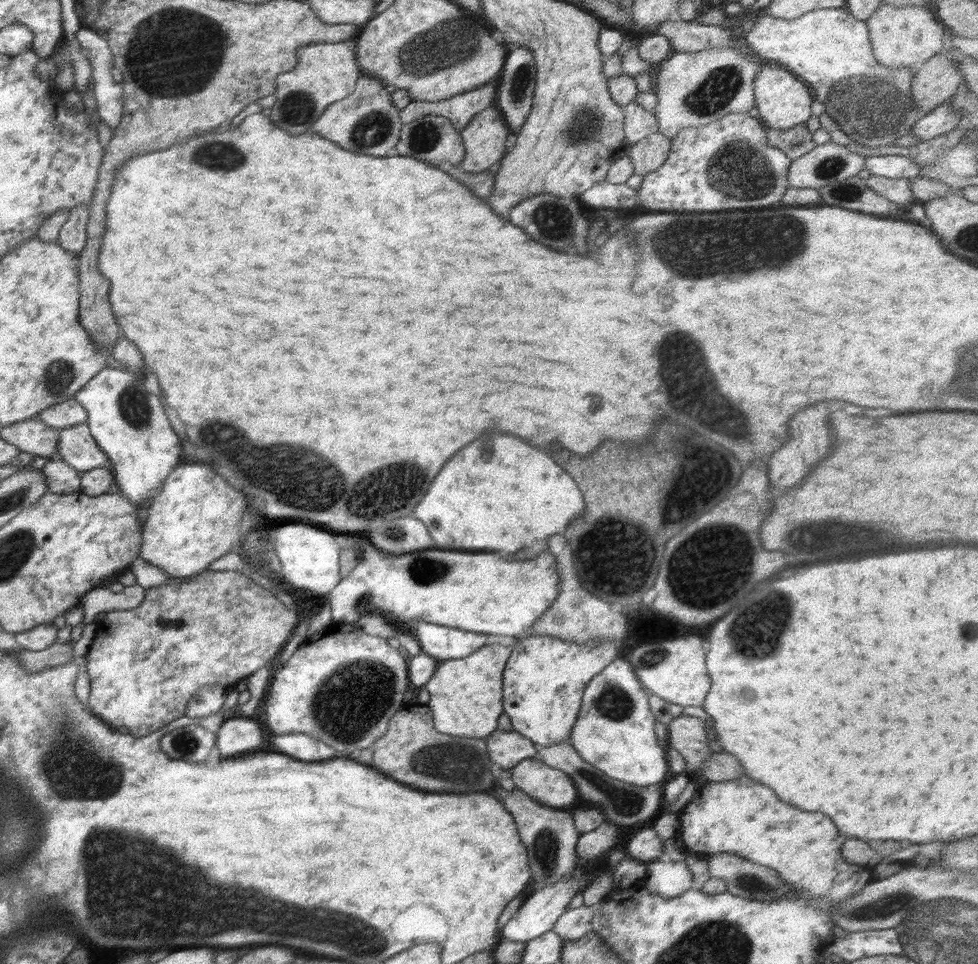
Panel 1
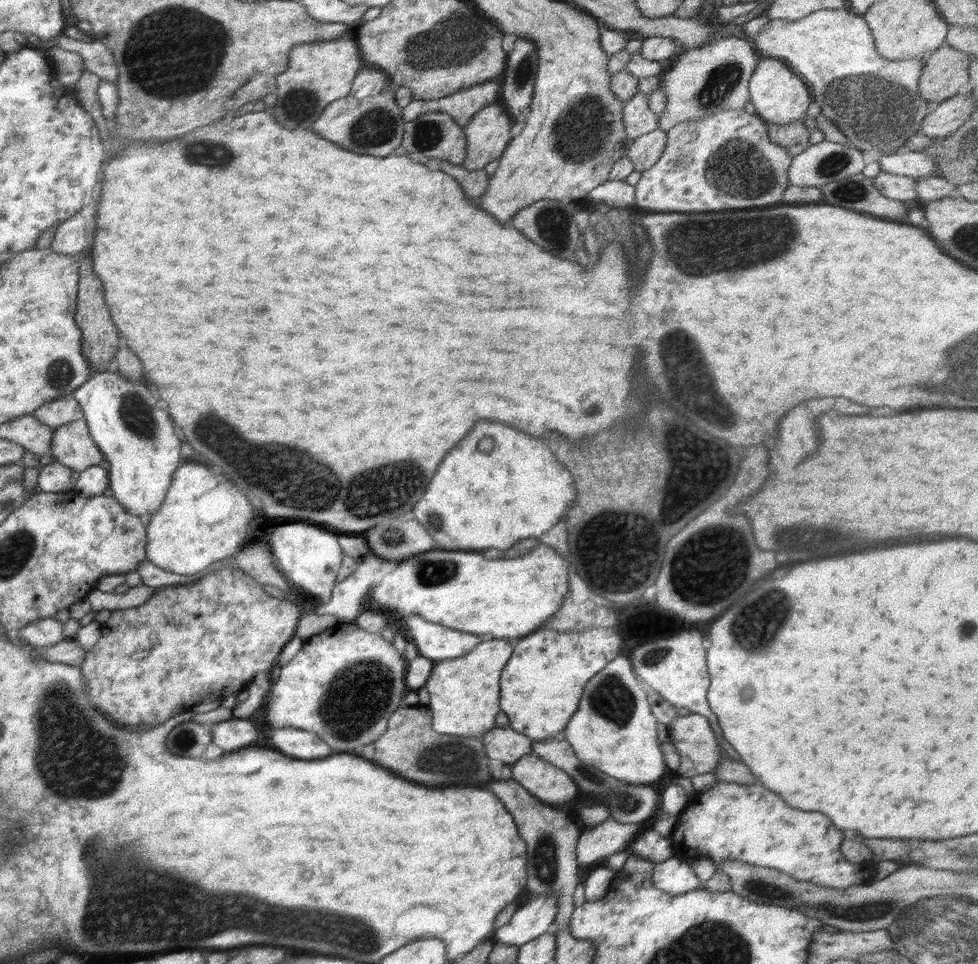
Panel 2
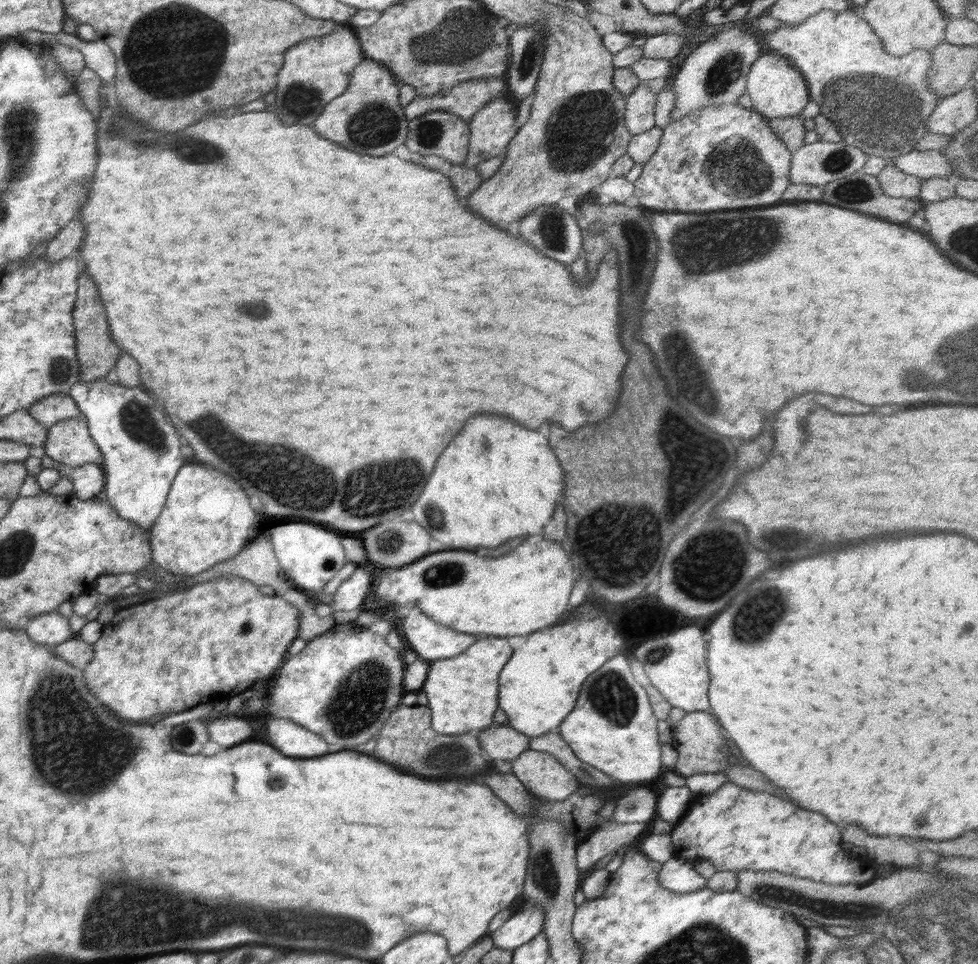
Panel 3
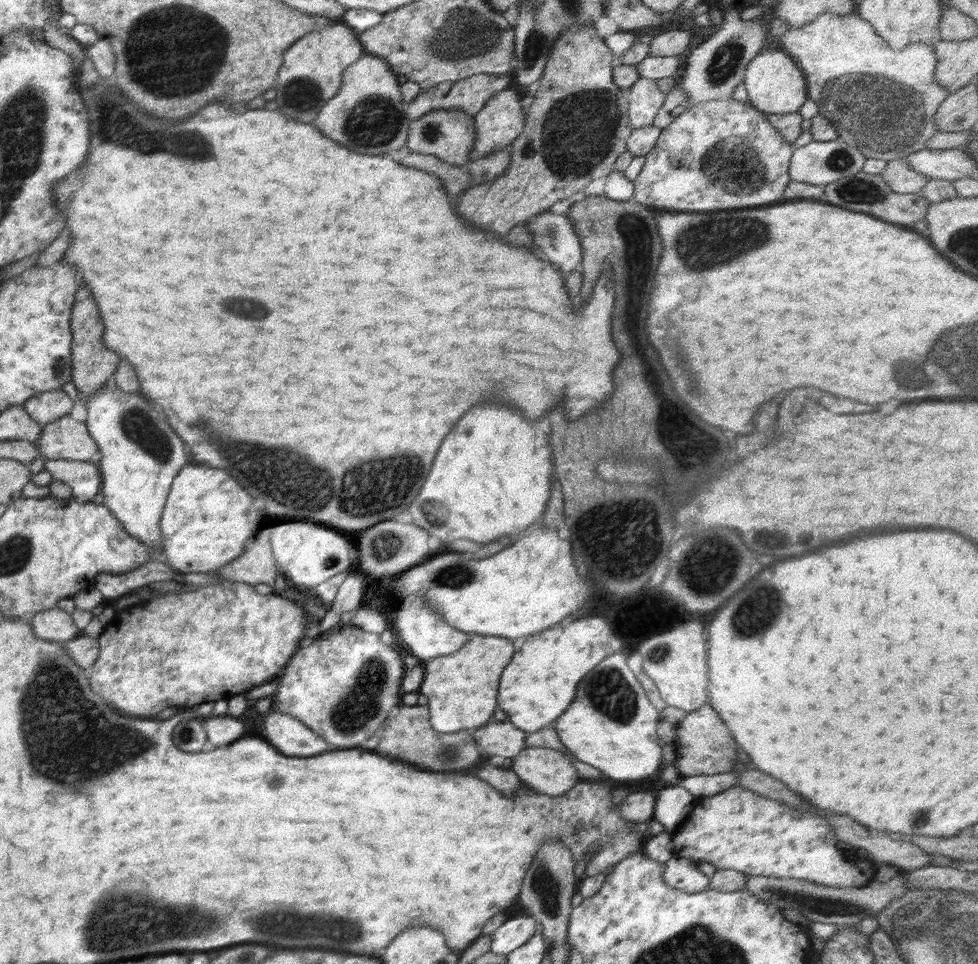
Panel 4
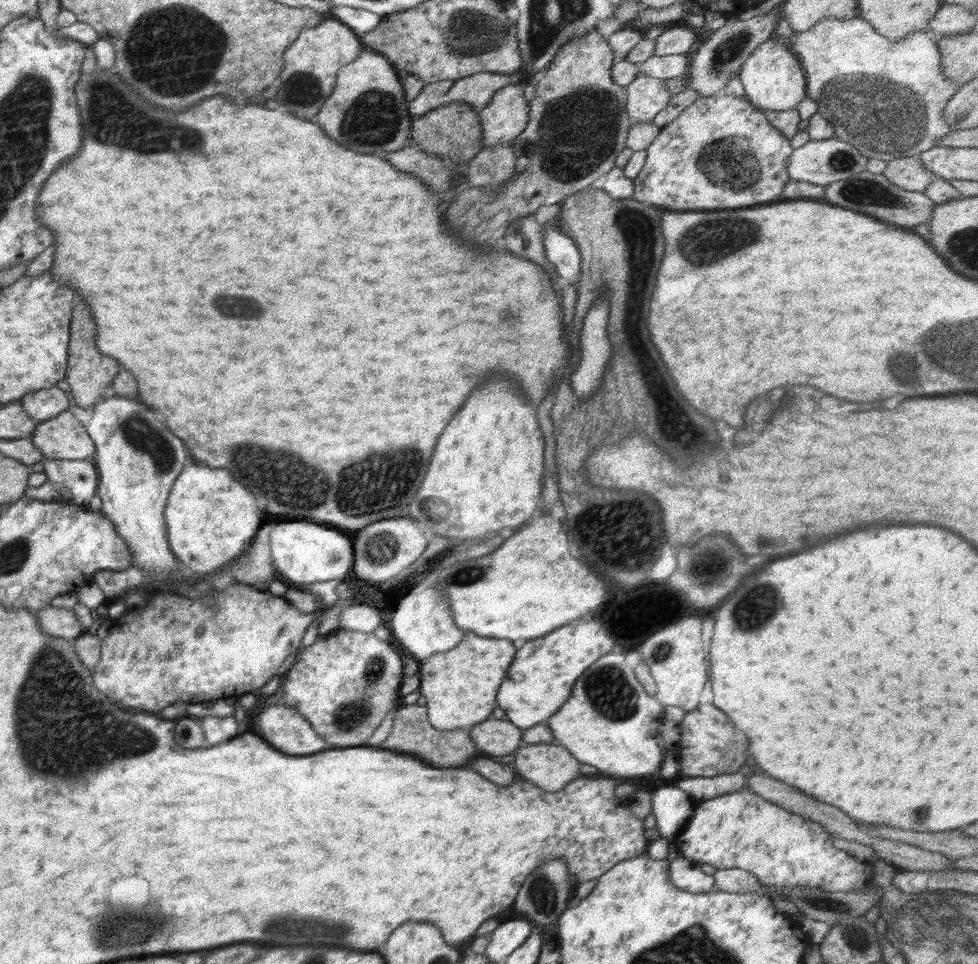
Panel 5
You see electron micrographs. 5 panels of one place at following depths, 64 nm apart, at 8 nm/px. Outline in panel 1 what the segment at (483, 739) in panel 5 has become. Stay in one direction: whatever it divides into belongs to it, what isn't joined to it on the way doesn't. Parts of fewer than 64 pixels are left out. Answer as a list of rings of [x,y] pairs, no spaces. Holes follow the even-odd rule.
[[[496,730],[490,736],[486,736],[485,743],[491,762],[498,764],[504,771],[511,771],[522,760],[538,759],[537,745],[512,730]]]

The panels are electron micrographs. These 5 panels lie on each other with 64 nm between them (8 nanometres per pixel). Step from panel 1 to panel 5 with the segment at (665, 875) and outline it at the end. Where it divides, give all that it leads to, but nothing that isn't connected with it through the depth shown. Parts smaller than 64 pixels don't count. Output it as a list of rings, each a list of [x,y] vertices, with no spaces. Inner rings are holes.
[[[683,856],[670,861],[668,878],[674,886],[688,892],[701,893],[715,890],[714,876],[704,874],[697,864]]]

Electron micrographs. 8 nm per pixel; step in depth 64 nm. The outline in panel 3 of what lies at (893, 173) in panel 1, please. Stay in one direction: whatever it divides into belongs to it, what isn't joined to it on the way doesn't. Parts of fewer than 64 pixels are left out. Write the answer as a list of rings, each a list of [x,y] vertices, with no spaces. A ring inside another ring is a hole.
[[[916,150],[886,161],[887,164],[898,166],[900,172],[906,172],[924,180],[932,177],[946,177],[952,180],[952,176],[956,176],[952,164],[940,150]]]

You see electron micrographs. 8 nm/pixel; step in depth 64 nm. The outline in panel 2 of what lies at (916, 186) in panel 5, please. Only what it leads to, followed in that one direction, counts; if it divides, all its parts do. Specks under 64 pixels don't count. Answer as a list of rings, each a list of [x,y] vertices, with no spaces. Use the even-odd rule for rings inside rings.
[[[880,172],[873,180],[872,184],[878,188],[878,192],[880,192],[882,196],[892,200],[917,203],[917,194],[915,190],[917,179],[906,175]]]

